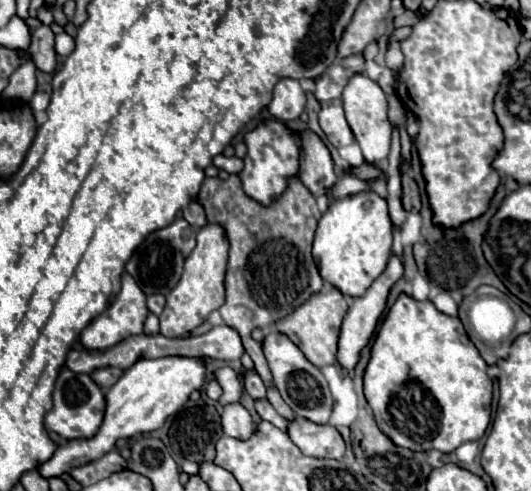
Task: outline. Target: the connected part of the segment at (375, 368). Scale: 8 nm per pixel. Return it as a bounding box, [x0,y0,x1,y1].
[363,294,491,452]

